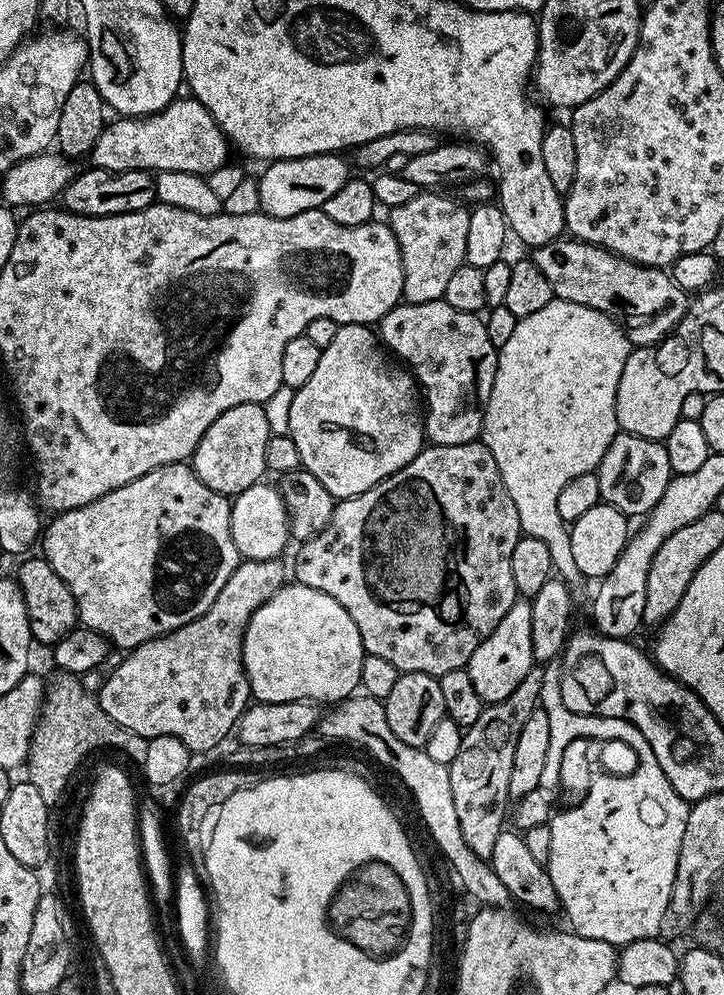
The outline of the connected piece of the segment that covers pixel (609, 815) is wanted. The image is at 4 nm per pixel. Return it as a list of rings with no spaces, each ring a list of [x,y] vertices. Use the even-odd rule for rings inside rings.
[[[649,750],[644,756],[635,754],[635,757],[637,765],[632,774],[622,774],[621,776],[593,775],[588,792],[581,798],[580,803],[572,807],[565,807],[562,810],[564,812],[558,813],[548,824],[548,829],[550,830],[550,858],[546,867],[550,874],[550,882],[554,884],[554,890],[560,899],[562,912],[568,915],[568,920],[573,924],[573,926],[571,925],[573,929],[608,928],[606,939],[617,946],[623,946],[635,940],[653,939],[663,929],[664,915],[672,897],[674,874],[678,870],[678,850],[682,846],[682,830],[686,830],[686,818],[690,807],[689,801],[680,797],[674,790],[674,786],[670,786],[666,774],[662,774],[662,766],[658,766],[658,758],[654,758],[654,750]]]

